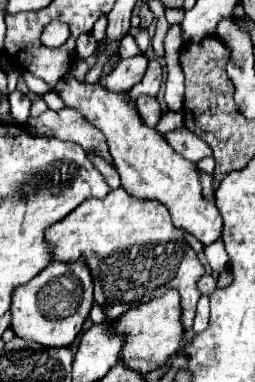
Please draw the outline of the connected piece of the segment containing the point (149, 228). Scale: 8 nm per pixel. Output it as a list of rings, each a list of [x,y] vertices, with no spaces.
[[[124,187],[110,191],[104,199],[86,199],[46,231],[46,239],[54,245],[54,259],[86,259],[94,279],[94,301],[104,309],[106,317],[120,319],[128,309],[162,297],[166,289],[178,289],[184,325],[190,329],[200,297],[196,281],[204,275],[204,267],[184,235],[184,229],[174,227],[166,205],[132,197]]]

